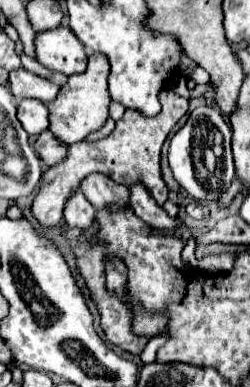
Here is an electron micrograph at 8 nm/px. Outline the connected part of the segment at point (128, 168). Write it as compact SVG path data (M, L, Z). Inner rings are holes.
M161 90L159 92L159 102L161 102L161 112L155 118L147 118L145 114L139 114L139 110L125 110L123 118L117 122L117 128L99 142L79 142L69 146L69 154L63 162L51 166L45 176L43 176L43 186L39 194L35 196L33 202L33 216L45 224L53 226L63 220L63 210L67 204L67 198L81 186L83 178L87 174L107 174L111 180L121 182L123 186L131 186L135 182L143 182L147 192L153 196L153 200L163 206L167 200L167 186L161 178L161 168L159 168L159 156L161 156L161 146L173 126L181 120L181 116L189 108L189 100L183 96L177 96L171 90Z

